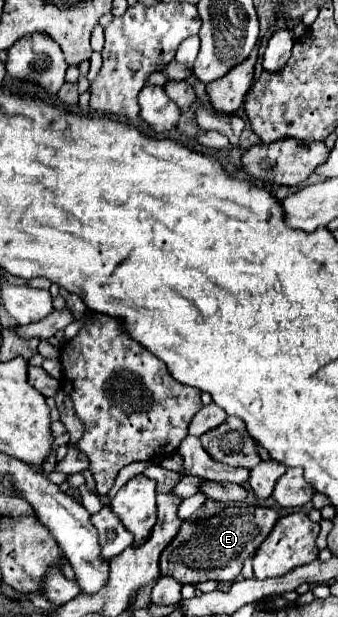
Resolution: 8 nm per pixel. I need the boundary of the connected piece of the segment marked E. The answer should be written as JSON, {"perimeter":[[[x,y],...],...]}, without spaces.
{"perimeter":[[[226,506],[218,518],[208,522],[182,522],[178,536],[160,556],[160,574],[176,578],[180,584],[200,584],[206,580],[234,582],[246,558],[252,558],[262,540],[272,532],[280,514],[268,506]]]}

